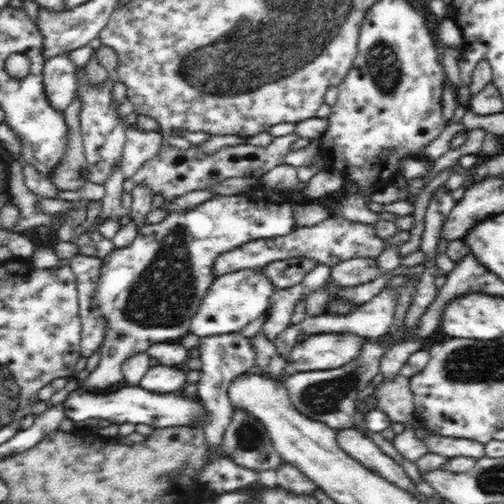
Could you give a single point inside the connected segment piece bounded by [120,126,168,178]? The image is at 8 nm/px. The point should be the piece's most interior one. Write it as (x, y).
(141, 146)

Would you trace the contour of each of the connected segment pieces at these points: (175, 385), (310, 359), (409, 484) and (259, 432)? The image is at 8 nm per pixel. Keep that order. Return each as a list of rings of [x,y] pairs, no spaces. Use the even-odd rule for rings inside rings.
[[[157,365],[146,371],[139,385],[152,392],[179,393],[186,381],[184,368]]]
[[[316,333],[300,343],[296,342],[285,360],[291,371],[296,373],[311,370],[332,370],[356,360],[362,346],[367,341],[372,340],[366,340],[366,338],[354,333]]]
[[[355,428],[338,429],[336,440],[345,453],[360,461],[370,471],[382,476],[412,496],[418,492],[416,484],[406,475],[402,466],[386,455],[372,439],[364,436],[360,431]]]
[[[234,407],[221,444],[226,456],[254,472],[276,470],[282,464],[264,425],[241,408]]]

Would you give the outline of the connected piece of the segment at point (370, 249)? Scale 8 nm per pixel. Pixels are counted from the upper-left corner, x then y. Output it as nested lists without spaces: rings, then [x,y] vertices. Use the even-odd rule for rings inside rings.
[[[336,214],[311,227],[296,226],[286,236],[249,240],[231,251],[223,252],[216,257],[213,272],[215,277],[219,277],[235,270],[265,267],[271,262],[292,257],[308,257],[314,259],[316,265],[325,264],[333,267],[337,262],[356,257],[376,259],[384,251],[383,240],[376,234],[373,225],[350,221]]]

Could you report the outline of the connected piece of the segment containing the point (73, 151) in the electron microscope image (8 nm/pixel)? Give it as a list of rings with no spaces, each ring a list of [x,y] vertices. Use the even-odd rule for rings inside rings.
[[[76,95],[67,106],[64,121],[68,125],[68,145],[66,157],[54,170],[50,181],[64,194],[84,188],[89,181],[89,172],[84,155],[84,142],[80,132],[79,114],[82,102]]]

